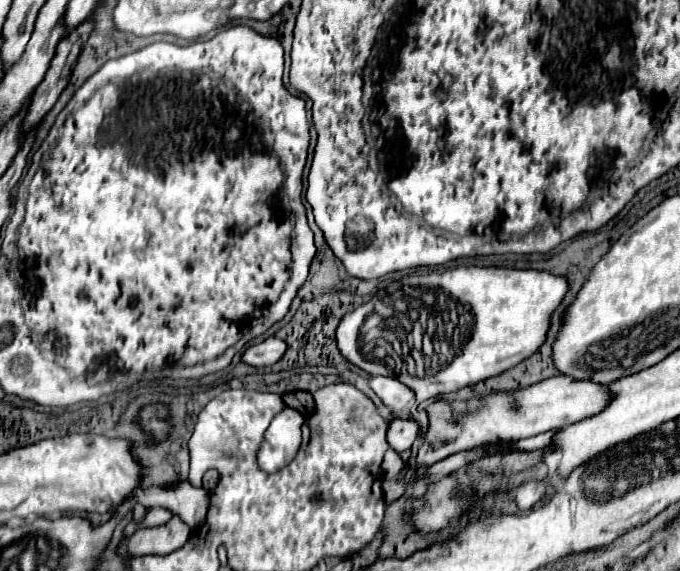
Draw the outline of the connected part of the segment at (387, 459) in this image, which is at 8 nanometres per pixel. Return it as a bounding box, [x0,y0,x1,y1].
[382,449,404,479]

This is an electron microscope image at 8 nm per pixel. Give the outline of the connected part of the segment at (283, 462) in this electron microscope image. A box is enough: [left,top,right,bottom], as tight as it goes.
[258,407,304,473]

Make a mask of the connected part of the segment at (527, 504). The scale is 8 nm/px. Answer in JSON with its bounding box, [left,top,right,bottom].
[518,483,544,509]

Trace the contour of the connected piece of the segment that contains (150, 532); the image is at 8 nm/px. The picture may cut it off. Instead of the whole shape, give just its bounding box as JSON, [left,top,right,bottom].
[122,517,192,555]

